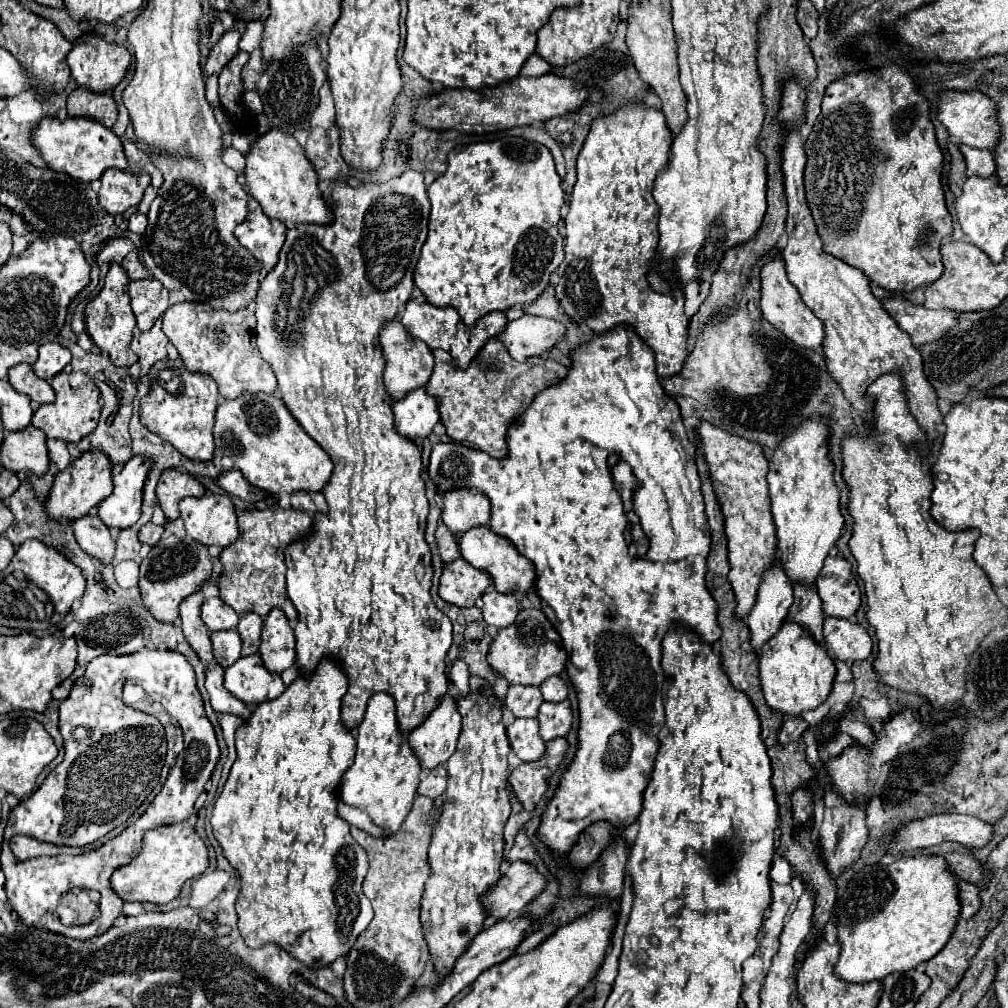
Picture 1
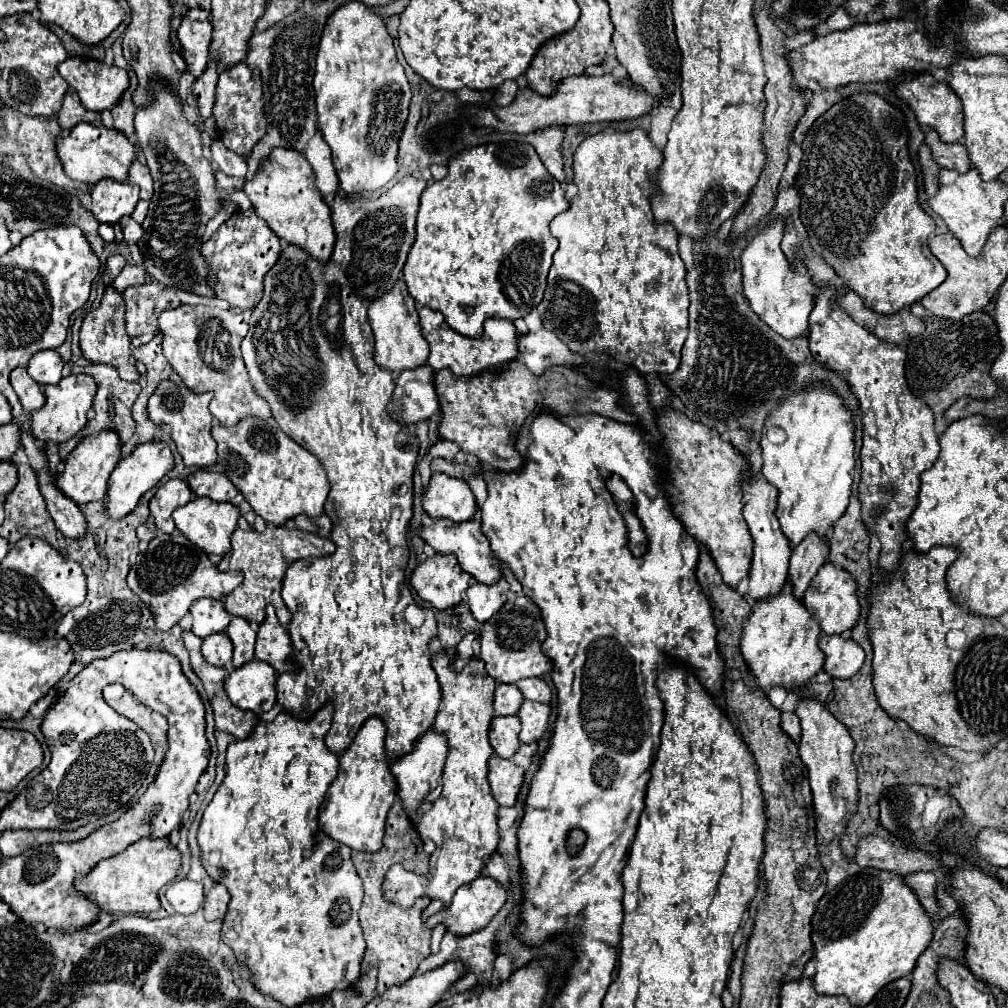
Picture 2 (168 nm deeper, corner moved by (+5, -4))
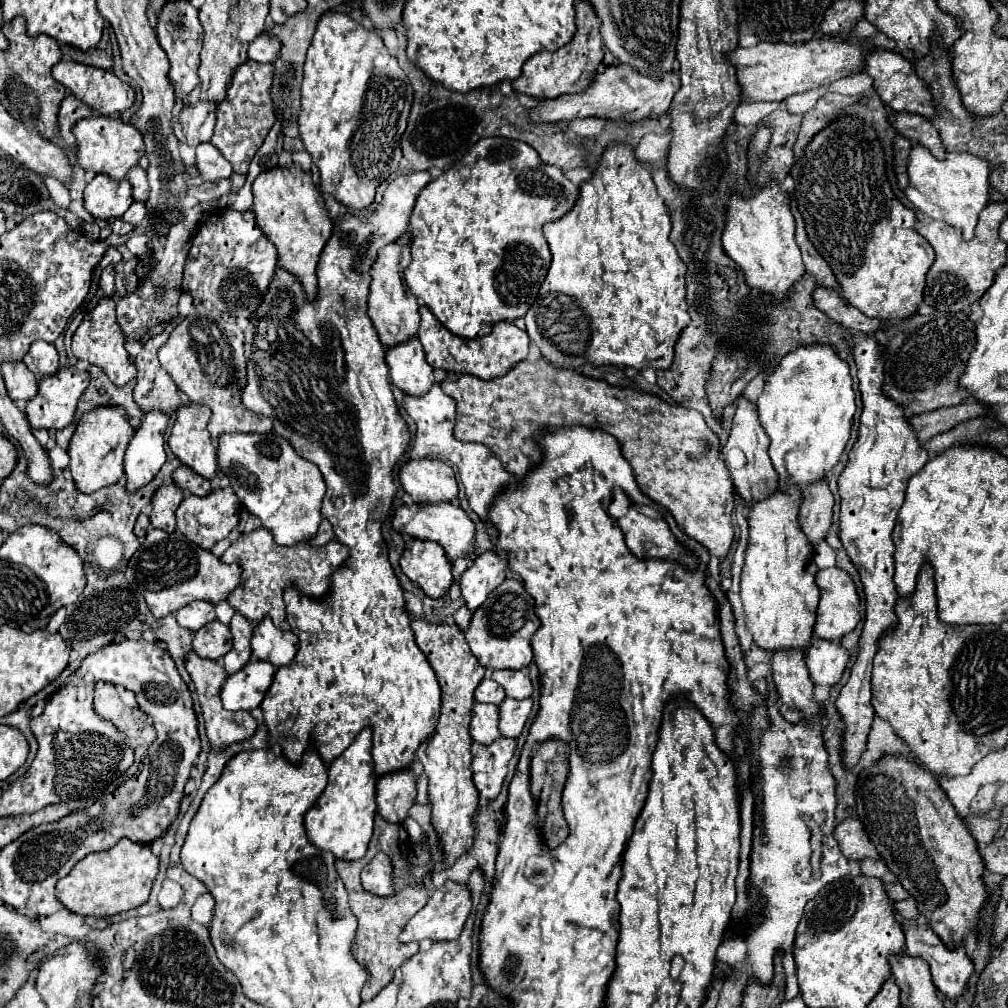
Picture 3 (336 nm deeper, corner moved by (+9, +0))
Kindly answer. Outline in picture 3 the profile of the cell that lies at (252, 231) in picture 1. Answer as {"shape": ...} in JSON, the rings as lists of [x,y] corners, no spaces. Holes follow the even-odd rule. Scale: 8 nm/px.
{"shape":[[[215,209],[197,229],[191,249],[185,259],[183,269],[183,291],[189,293],[193,299],[207,303],[221,313],[229,313],[229,317],[251,317],[255,307],[259,307],[259,301],[263,301],[263,295],[267,293],[267,287],[273,279],[277,267],[277,251],[269,243],[269,239],[263,235],[263,231],[255,223],[255,215],[251,211],[239,213],[231,209]]]}

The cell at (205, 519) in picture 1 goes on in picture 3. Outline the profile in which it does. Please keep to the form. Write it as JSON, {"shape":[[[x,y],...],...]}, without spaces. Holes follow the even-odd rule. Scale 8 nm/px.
{"shape":[[[227,485],[227,487],[217,487],[213,489],[207,497],[197,497],[197,495],[189,495],[181,501],[179,509],[177,509],[177,529],[191,539],[193,543],[197,543],[203,549],[211,549],[217,541],[225,539],[239,523],[239,511],[241,511],[241,503],[235,495],[235,491]]]}

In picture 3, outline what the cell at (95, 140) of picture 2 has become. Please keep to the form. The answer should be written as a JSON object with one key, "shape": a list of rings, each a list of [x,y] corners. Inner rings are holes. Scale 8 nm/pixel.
{"shape":[[[87,117],[81,119],[73,133],[77,137],[77,159],[83,169],[93,169],[95,173],[109,175],[117,181],[121,181],[131,167],[135,167],[145,153],[143,135],[129,123],[123,123],[113,117]]]}

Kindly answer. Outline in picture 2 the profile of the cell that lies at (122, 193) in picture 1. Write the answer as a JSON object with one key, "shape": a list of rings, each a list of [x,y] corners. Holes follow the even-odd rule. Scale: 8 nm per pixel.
{"shape":[[[101,179],[95,183],[91,199],[91,213],[97,217],[97,221],[115,225],[123,215],[133,213],[135,203],[139,201],[139,187],[127,181]]]}

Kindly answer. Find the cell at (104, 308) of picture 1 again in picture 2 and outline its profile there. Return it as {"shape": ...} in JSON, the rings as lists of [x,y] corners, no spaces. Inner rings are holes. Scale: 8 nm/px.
{"shape":[[[107,287],[101,299],[101,305],[97,309],[93,309],[91,313],[87,313],[87,317],[83,319],[81,325],[81,351],[83,357],[91,363],[107,363],[113,365],[119,373],[121,379],[125,381],[139,381],[139,373],[135,369],[135,363],[131,359],[131,351],[129,351],[129,335],[125,333],[125,303],[123,303],[123,295],[115,289],[115,287]]]}

